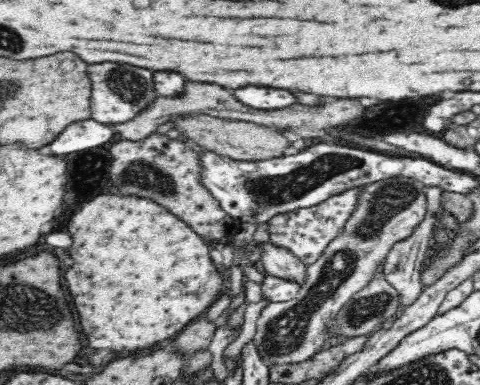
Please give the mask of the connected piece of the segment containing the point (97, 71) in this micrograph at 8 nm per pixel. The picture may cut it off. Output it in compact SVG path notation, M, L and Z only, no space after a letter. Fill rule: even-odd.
M99 63L89 65L89 79L93 83L91 91L93 119L102 124L115 125L131 121L157 99L153 73L147 69L137 69L133 65L119 65L119 63ZM111 71L113 71L113 83L111 83Z

